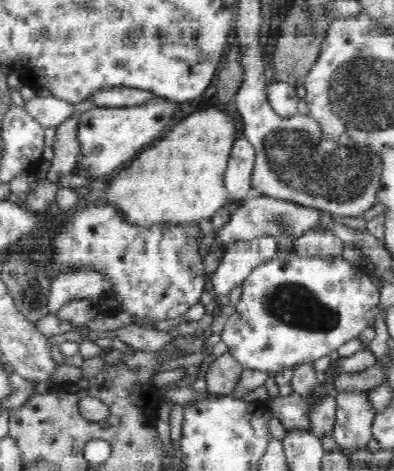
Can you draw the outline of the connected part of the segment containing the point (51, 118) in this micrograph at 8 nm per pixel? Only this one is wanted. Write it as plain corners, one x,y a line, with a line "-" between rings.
31,93
26,96
24,108
45,128
59,126
77,113
75,105
55,98
55,96
36,96

